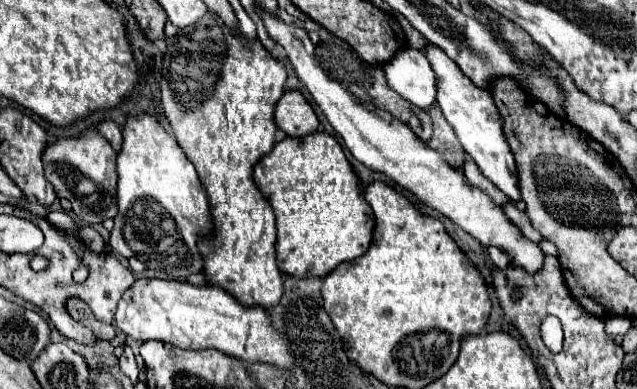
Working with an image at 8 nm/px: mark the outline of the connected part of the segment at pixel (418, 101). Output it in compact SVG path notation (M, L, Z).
M410 46L400 48L392 60L382 64L388 86L418 108L430 108L436 102L436 78L426 56Z

